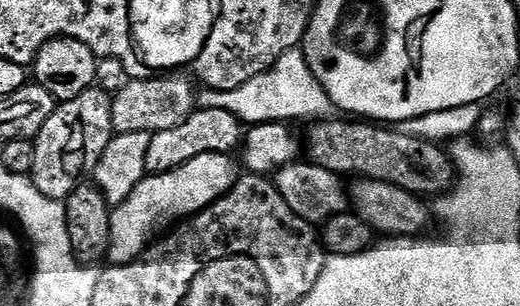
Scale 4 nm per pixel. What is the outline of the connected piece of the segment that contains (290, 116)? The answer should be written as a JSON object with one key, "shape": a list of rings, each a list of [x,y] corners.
{"shape":[[[302,47],[287,49],[278,60],[260,76],[255,76],[241,87],[229,90],[202,89],[197,96],[200,109],[221,108],[233,112],[244,125],[252,126],[267,122],[293,122],[295,118],[306,120],[331,118],[337,108],[329,100],[320,82],[313,76]]]}

